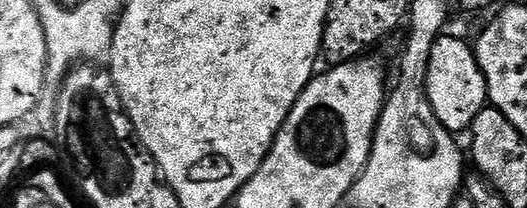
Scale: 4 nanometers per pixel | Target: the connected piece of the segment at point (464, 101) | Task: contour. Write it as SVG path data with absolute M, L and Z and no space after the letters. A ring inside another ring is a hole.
M442 34L437 37L431 50L431 62L425 79L425 93L435 110L435 118L448 132L468 133L473 127L475 118L489 104L487 82L483 70L477 64L477 54L472 43L460 40L457 36Z

